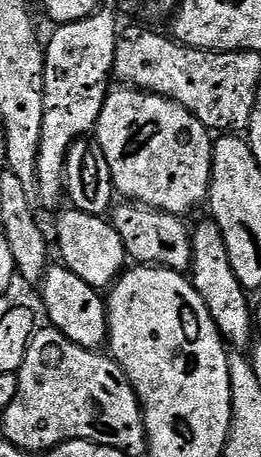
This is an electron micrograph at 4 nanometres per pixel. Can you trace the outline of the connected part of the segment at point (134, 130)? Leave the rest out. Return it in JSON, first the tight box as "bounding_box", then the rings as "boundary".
{"bounding_box":[97,87,212,218],"boundary":[[[134,87],[118,88],[108,92],[97,126],[97,140],[109,163],[116,194],[181,218],[186,218],[198,205],[206,206],[211,191],[212,134],[181,103]]]}

